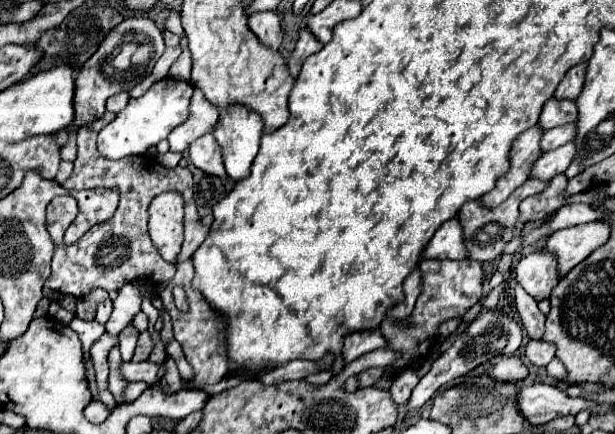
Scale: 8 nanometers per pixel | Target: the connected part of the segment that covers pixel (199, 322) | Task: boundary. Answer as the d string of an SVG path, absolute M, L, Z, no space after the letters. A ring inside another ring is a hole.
M191 259L177 265L177 273L169 283L161 283L157 287L157 297L161 297L165 309L169 311L171 319L173 319L173 329L175 329L175 337L183 347L185 359L189 361L189 365L195 369L195 377L189 379L187 383L191 387L203 387L203 385L215 385L229 369L229 361L225 357L225 345L223 343L223 319L203 301L203 297L191 287L191 279L193 279L193 265ZM175 287L183 287L185 295L189 299L189 311L179 311L175 307L173 301L173 289Z

